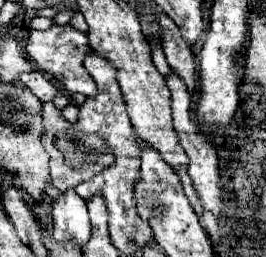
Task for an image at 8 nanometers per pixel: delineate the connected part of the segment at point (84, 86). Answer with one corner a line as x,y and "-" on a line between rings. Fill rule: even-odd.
54,25
48,31
32,31
30,37
26,39
26,51
28,51
32,63
38,69
50,73
54,79
58,79
66,87
66,91
84,93
88,97
96,93
96,83
84,67
84,57
86,57
86,53
90,53
86,33
82,33
70,25
62,25
62,27

